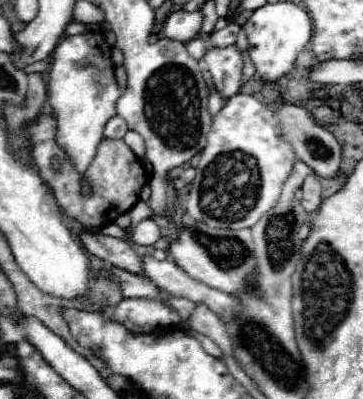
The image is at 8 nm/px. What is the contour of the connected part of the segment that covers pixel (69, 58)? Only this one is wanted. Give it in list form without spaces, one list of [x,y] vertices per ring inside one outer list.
[[[86,31],[82,35],[64,37],[52,53],[48,101],[58,119],[56,141],[66,151],[78,173],[84,173],[94,159],[98,143],[104,139],[102,131],[110,117],[116,115],[116,101],[122,91],[114,79],[114,63],[110,45],[102,31]]]

